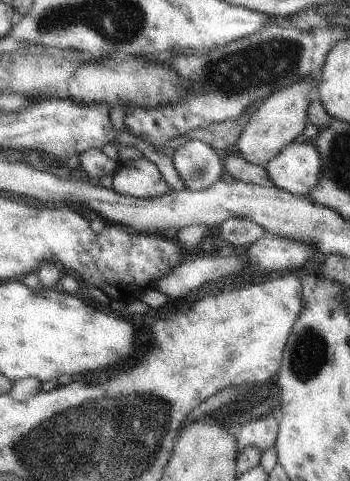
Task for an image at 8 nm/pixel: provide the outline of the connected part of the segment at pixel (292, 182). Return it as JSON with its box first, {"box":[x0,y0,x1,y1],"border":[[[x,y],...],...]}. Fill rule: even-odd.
{"box":[264,139,321,196],"border":[[[301,139],[284,147],[264,168],[277,189],[305,196],[319,183],[321,155],[313,140]]]}

